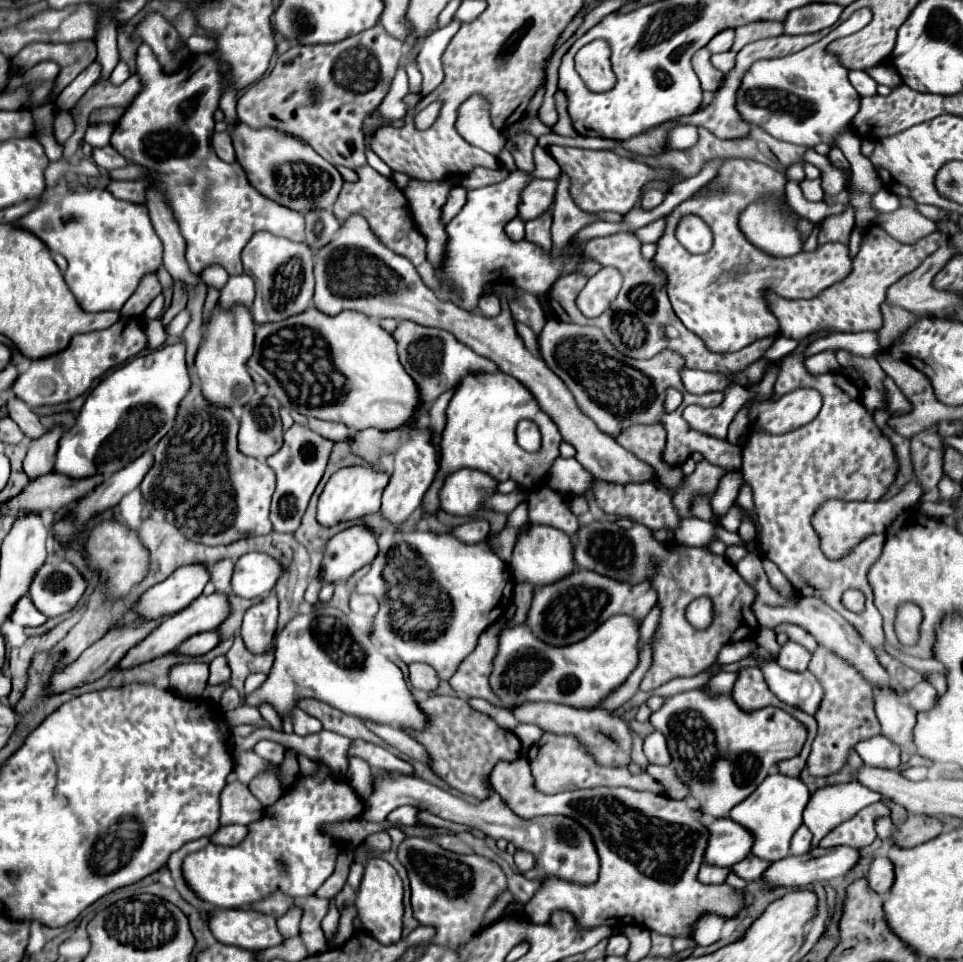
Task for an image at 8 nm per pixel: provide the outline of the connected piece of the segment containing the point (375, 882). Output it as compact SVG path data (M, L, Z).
M380 857L368 859L354 905L356 905L356 911L358 911L360 925L374 939L378 939L382 945L394 943L394 941L398 941L402 937L402 913L404 913L402 895L404 895L404 889L402 889L402 881L400 881L396 869L388 861L380 859Z

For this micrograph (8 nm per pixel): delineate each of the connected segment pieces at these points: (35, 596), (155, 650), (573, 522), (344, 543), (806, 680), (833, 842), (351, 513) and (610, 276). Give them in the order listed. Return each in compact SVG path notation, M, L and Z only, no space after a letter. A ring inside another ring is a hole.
M66 561L44 563L34 575L28 593L32 605L46 617L70 611L84 595L86 581Z
M212 593L210 597L206 595L200 595L194 603L190 603L190 607L182 609L180 613L168 617L162 627L158 627L158 631L154 631L150 635L150 639L144 639L138 647L134 647L134 651L130 651L130 655L126 659L122 659L120 663L144 663L144 661L150 661L154 657L160 657L164 655L166 651L172 651L176 649L180 643L184 643L190 635L196 635L196 633L204 633L204 631L214 631L218 625L222 625L230 615L230 603L228 603L228 595L222 595L222 593Z
M550 487L530 493L528 505L530 505L528 509L530 523L542 523L542 525L562 529L570 537L574 537L574 531L578 531L580 527L578 517L568 509L566 501L562 501L562 495Z
M352 525L328 541L322 559L322 577L324 581L348 579L360 567L372 563L376 553L376 531L368 525Z
M764 661L760 669L766 677L770 691L774 691L774 695L778 699L782 699L784 703L788 703L792 707L798 707L800 711L804 711L808 715L816 715L824 689L814 673L788 671L772 661Z
M882 801L872 803L858 811L852 819L840 823L836 829L832 829L820 843L820 847L836 847L836 845L850 845L850 847L866 847L876 839L874 823L880 817L888 817L890 807Z
M354 465L354 467L344 467L340 469L336 475L330 477L330 481L326 483L320 501L318 501L318 521L322 525L334 525L340 521L352 521L352 519L360 519L366 513L374 513L380 509L380 497L384 487L388 485L390 475L386 471L376 471L372 467L362 467L362 465Z
M614 267L600 269L578 295L578 309L586 317L602 315L622 289L622 273Z

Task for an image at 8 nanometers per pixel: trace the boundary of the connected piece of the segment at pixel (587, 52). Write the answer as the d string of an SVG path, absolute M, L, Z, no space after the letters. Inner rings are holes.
M600 39L584 45L576 53L574 63L588 89L598 89L598 93L604 93L616 85L616 77L610 67L610 47L606 47Z

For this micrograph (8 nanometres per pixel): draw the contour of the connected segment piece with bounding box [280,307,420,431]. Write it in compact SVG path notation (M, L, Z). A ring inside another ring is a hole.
M318 309L304 311L280 323L282 327L304 325L322 335L330 349L332 365L344 375L344 397L338 403L324 403L320 407L306 407L302 413L308 417L344 423L350 429L362 431L374 427L378 431L400 429L420 409L420 391L414 379L406 373L398 359L394 337L384 331L376 319L356 311L342 311L336 317L318 313Z

